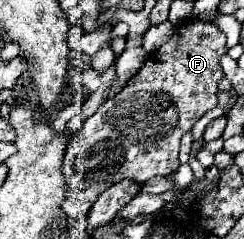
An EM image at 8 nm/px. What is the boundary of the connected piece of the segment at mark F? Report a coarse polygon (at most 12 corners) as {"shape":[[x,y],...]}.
{"shape":[[187,20],[73,134],[61,210],[179,168],[225,34]]}

